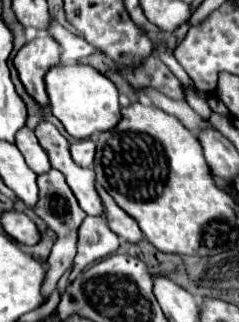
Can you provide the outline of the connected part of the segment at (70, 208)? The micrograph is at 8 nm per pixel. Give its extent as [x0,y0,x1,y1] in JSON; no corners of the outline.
[34,169,86,297]

